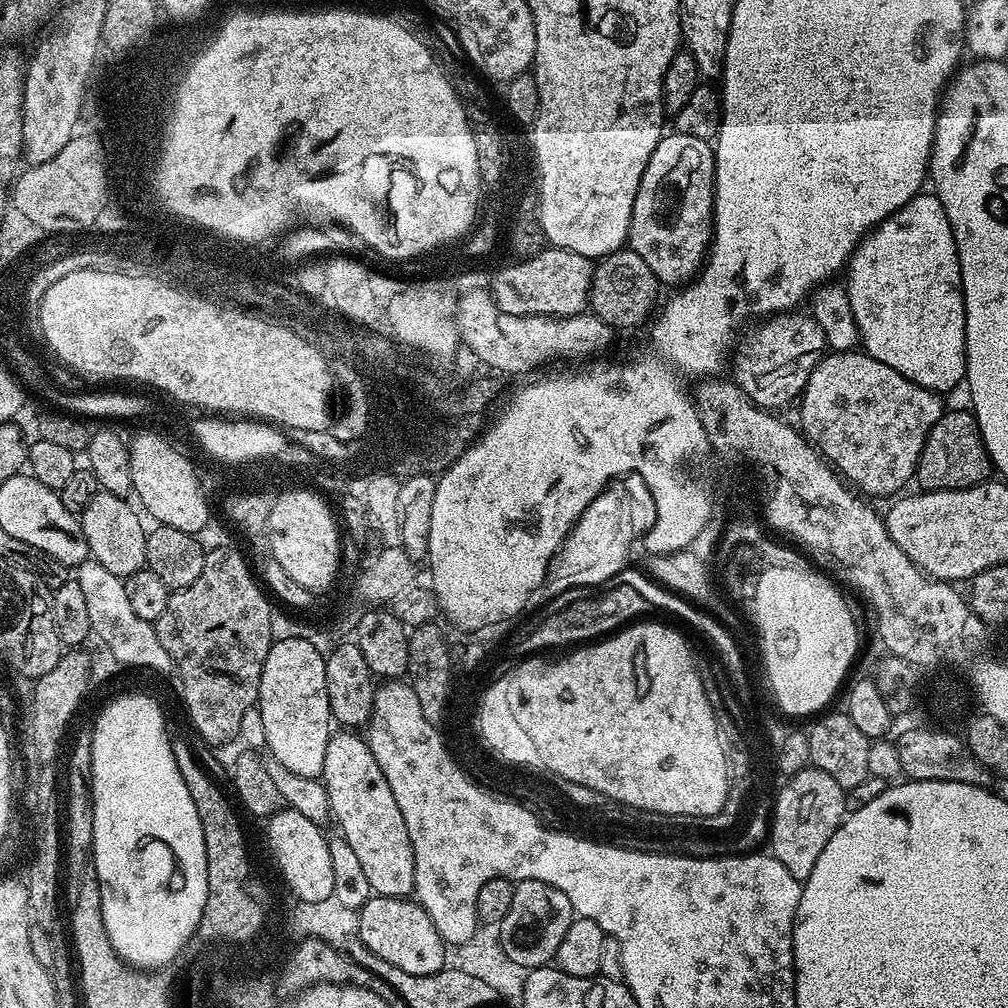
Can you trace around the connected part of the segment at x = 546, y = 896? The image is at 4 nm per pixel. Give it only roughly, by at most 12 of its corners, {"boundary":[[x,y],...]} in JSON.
{"boundary":[[546,880],[516,884],[498,925],[529,970],[551,965],[573,919]]}

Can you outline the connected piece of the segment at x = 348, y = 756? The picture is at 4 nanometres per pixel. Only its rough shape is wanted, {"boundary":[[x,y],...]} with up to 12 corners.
{"boundary":[[328,737],[332,820],[373,893],[414,889],[414,846],[367,739]]}

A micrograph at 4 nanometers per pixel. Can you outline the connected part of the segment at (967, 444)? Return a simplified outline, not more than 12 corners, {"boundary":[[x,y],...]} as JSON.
{"boundary":[[945,411],[916,464],[924,490],[973,488],[990,459],[971,411]]}

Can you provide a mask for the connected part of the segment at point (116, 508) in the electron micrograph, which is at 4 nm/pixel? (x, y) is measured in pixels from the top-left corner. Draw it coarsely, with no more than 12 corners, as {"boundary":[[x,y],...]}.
{"boundary":[[98,490],[78,516],[91,559],[121,578],[145,567],[146,527]]}

